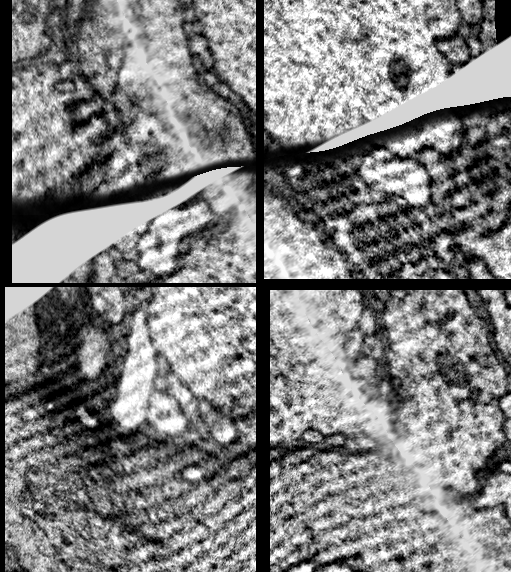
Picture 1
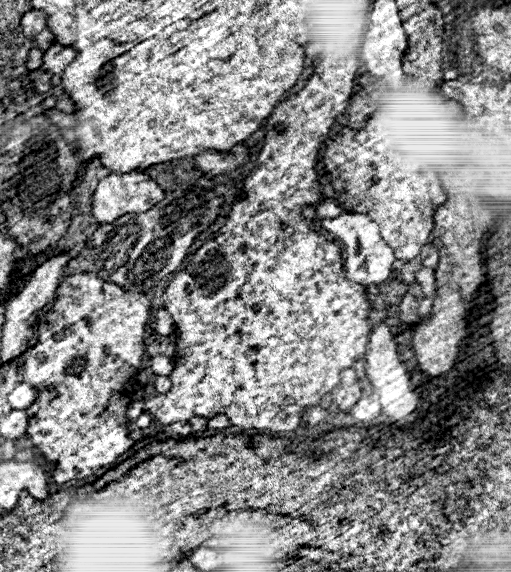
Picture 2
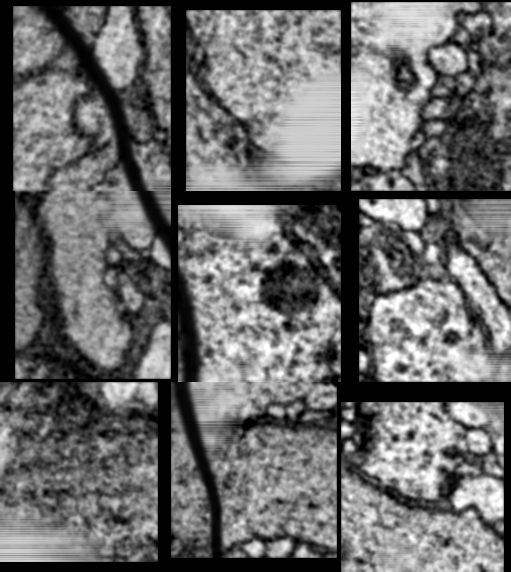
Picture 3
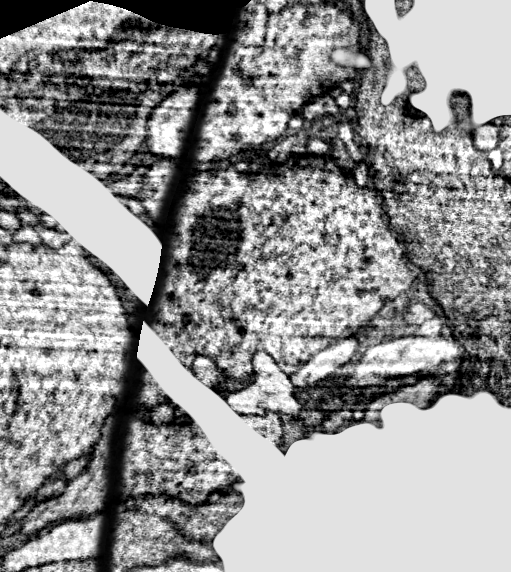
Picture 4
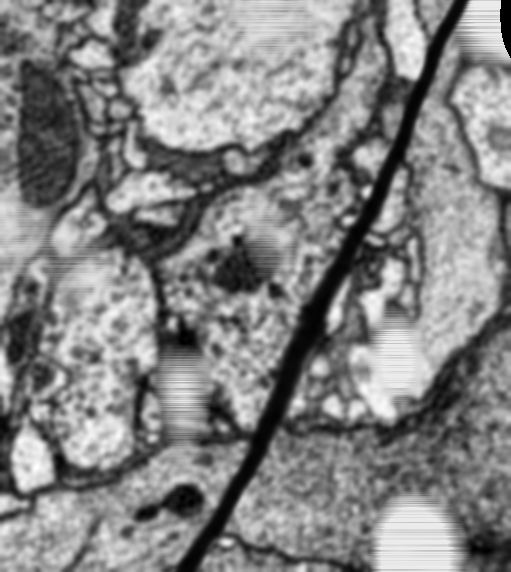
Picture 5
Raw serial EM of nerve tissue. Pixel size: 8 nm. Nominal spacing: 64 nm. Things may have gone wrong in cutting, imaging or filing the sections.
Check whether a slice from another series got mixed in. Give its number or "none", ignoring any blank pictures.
none

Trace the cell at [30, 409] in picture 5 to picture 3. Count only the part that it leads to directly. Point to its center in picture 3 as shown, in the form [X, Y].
[479, 442]

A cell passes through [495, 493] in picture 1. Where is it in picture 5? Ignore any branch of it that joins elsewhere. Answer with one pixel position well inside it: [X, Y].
[31, 465]

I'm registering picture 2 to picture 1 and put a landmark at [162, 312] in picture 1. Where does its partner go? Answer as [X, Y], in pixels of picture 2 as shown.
[357, 318]

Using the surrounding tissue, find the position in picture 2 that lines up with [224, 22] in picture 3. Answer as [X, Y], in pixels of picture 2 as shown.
[290, 9]

